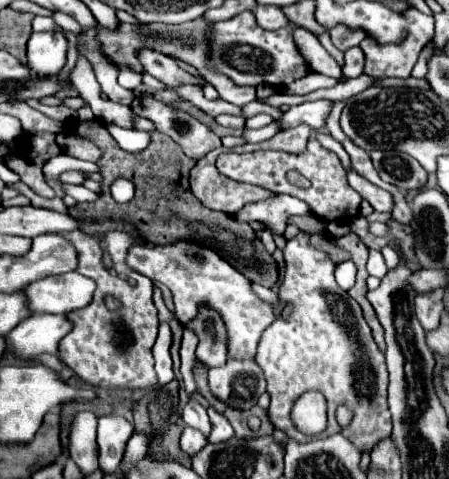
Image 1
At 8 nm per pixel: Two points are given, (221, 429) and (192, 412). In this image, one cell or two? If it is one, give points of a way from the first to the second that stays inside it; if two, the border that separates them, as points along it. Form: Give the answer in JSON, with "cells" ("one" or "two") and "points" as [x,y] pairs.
{"cells":"two","points":[[207,408],[210,423],[212,424],[211,435],[207,438]]}

